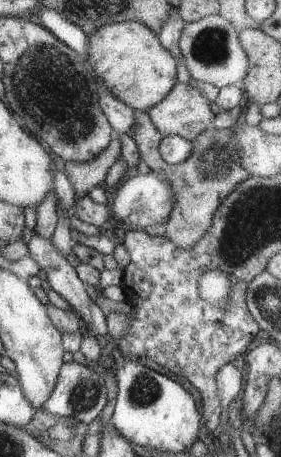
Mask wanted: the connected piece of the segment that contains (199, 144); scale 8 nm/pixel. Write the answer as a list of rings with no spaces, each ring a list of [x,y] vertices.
[[[135,110],[135,130],[133,141],[137,144],[141,160],[155,172],[159,178],[171,184],[171,196],[173,196],[173,210],[169,221],[165,224],[166,239],[180,249],[190,249],[195,246],[209,226],[213,223],[213,216],[217,206],[229,196],[229,192],[239,185],[239,182],[247,180],[249,174],[243,166],[239,166],[239,157],[235,144],[231,142],[233,130],[207,129],[192,141],[193,152],[185,162],[177,165],[165,163],[159,152],[159,144],[162,135],[151,122],[149,114]]]

